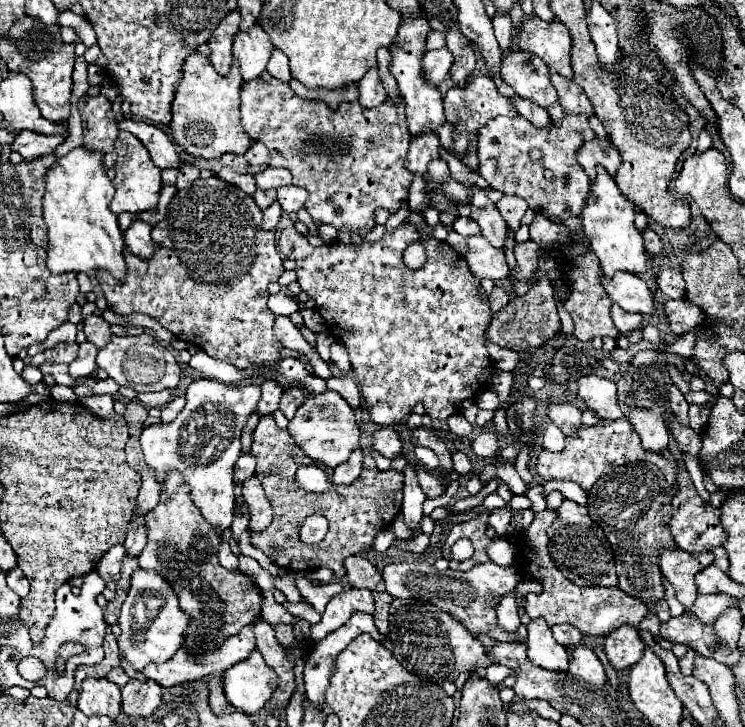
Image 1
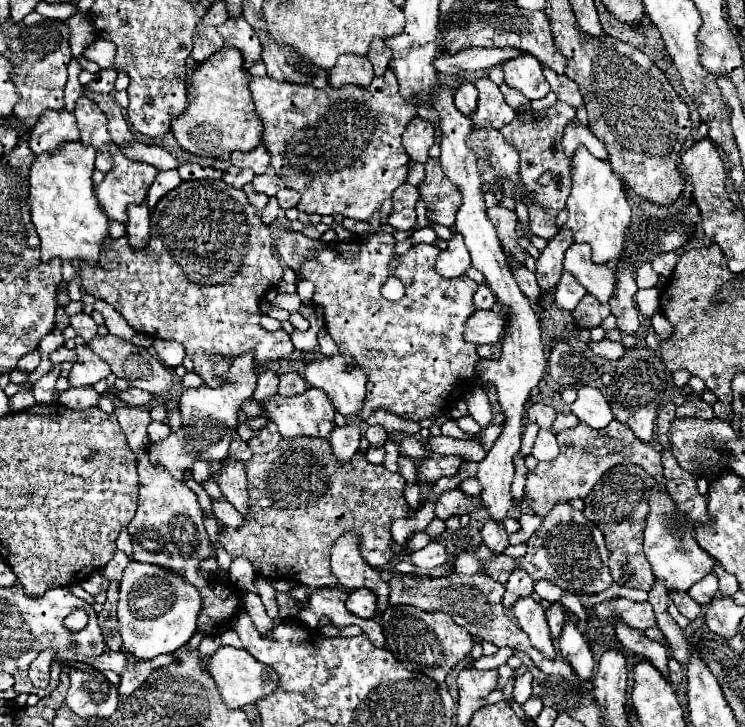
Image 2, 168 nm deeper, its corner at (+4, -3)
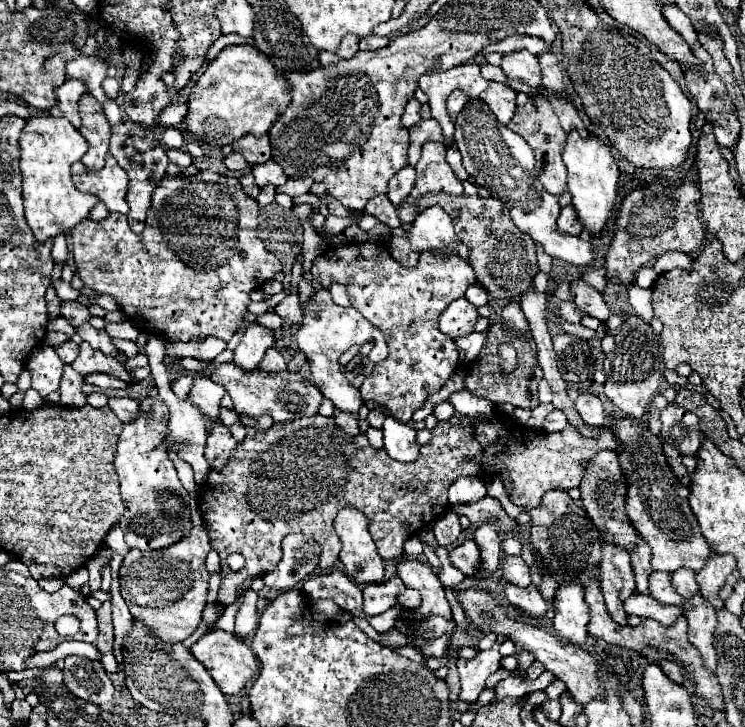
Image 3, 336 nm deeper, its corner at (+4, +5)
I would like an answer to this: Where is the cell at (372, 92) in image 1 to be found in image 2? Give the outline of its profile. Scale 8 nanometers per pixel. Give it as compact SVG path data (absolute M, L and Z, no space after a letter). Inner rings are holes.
M342 54L336 60L336 66L328 72L328 82L334 88L342 88L346 84L358 84L366 86L374 78L372 64L366 56L350 56Z

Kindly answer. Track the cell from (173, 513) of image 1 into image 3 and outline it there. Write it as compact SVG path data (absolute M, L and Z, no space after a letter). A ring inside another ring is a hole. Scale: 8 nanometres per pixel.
M142 398L140 400L140 416L132 422L126 424L120 440L118 440L118 450L116 450L116 474L120 478L120 492L122 500L126 504L126 512L122 514L120 528L126 534L126 544L130 548L138 550L160 550L176 544L178 540L186 538L192 530L192 520L190 520L190 494L178 480L176 468L172 460L168 458L168 444L166 444L166 426L168 426L168 408L160 398Z

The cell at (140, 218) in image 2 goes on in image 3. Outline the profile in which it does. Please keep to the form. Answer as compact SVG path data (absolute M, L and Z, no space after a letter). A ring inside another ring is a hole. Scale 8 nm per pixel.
M124 120L120 126L112 128L110 152L118 160L118 164L126 170L126 174L130 178L130 188L126 194L126 202L130 206L128 222L130 222L130 228L136 234L140 234L144 230L144 218L146 218L146 212L150 206L152 190L158 184L158 180L166 174L166 168L168 168L166 152L162 148L162 144L156 140L156 136L150 132L150 128L146 128L142 124L134 124L130 120Z

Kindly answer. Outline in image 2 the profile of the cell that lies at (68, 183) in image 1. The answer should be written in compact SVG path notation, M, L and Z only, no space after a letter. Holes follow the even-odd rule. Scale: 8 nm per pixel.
M66 142L62 146L62 150L58 148L58 152L54 154L40 154L36 156L32 168L30 168L30 196L28 196L28 204L30 204L30 216L32 216L32 224L38 232L40 238L40 258L44 262L52 260L52 258L60 258L60 260L70 260L70 262L90 262L96 264L98 256L102 252L102 242L104 238L108 238L108 216L102 212L102 206L98 204L98 198L94 196L94 182L92 182L92 172L94 172L94 158L96 158L96 150L92 146L84 146L80 142Z

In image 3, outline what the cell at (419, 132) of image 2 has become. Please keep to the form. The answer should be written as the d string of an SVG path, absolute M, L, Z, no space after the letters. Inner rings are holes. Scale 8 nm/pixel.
M416 98L408 100L408 104L404 108L404 114L402 114L402 126L404 128L412 128L412 126L416 126L422 120L420 118L420 108L422 108L422 104Z

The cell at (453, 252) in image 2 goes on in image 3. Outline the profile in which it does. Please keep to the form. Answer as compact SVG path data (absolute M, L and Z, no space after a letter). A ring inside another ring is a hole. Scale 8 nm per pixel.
M428 206L424 212L420 212L408 230L408 240L414 252L442 252L442 254L454 254L458 250L458 244L462 242L460 236L454 232L452 218L438 206Z

